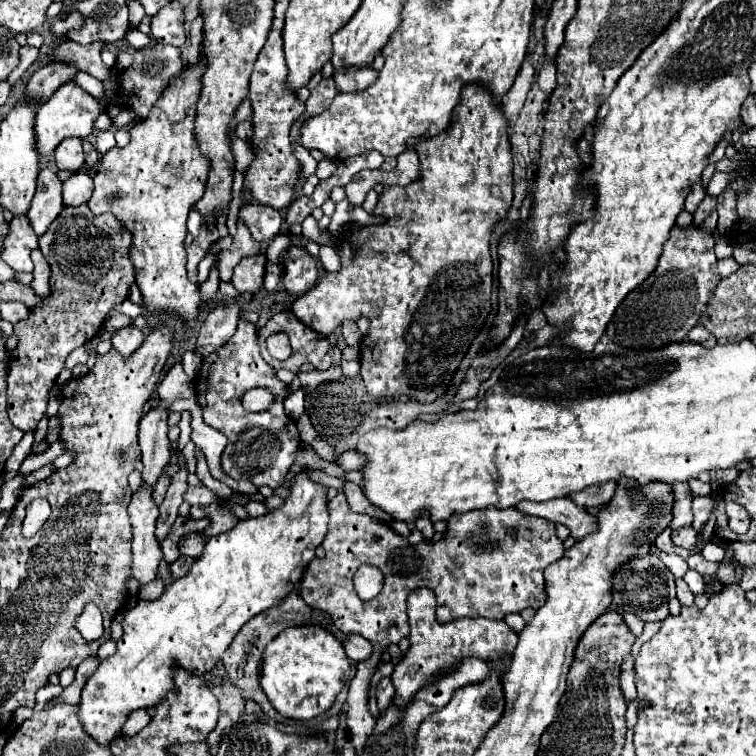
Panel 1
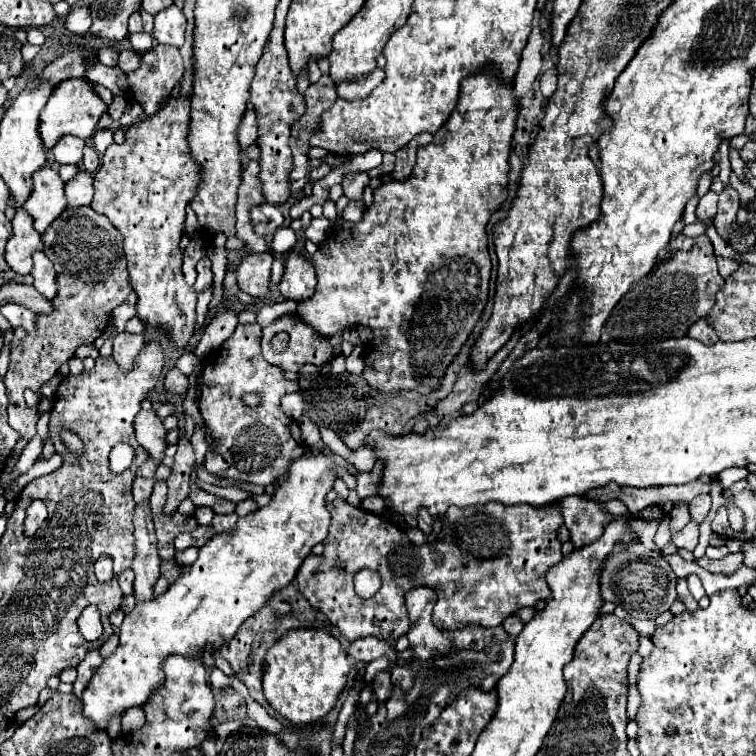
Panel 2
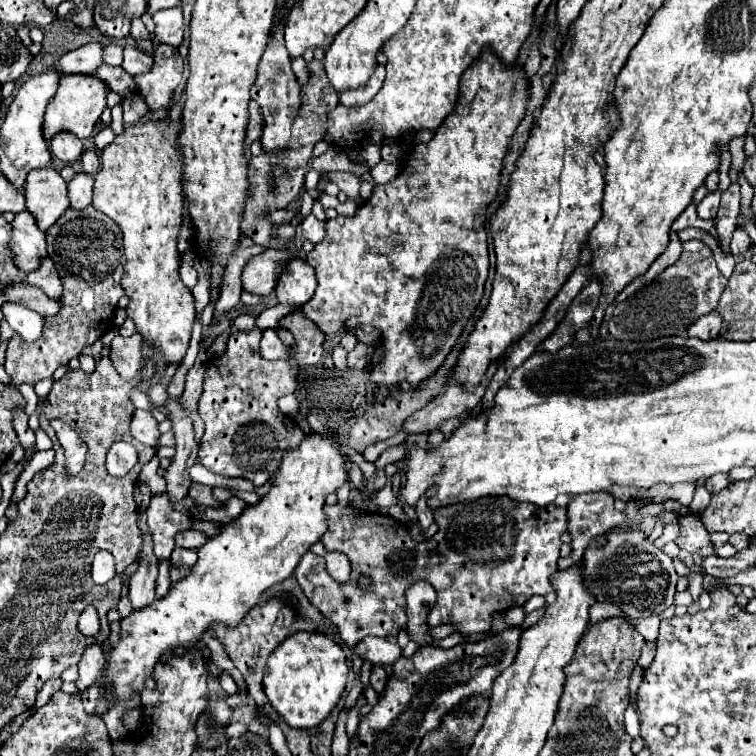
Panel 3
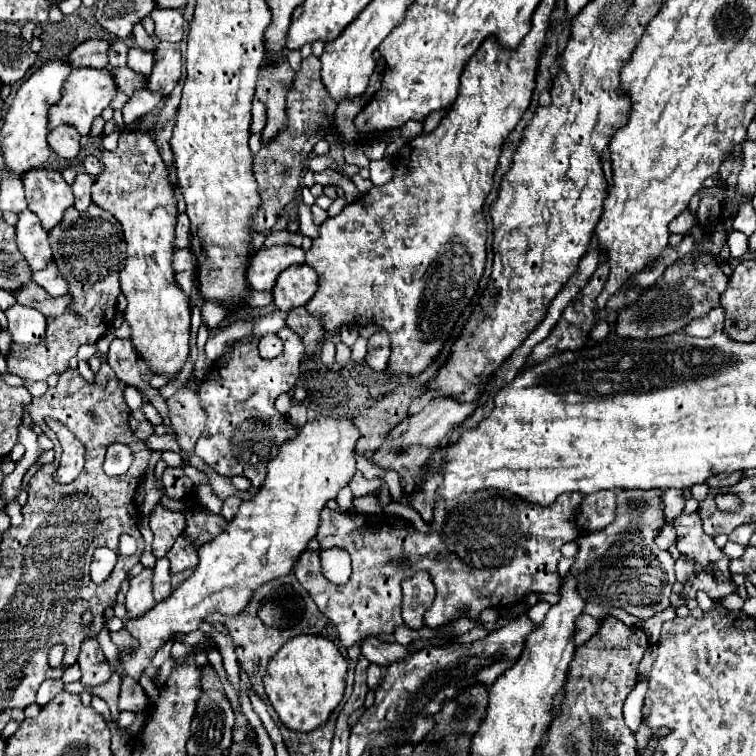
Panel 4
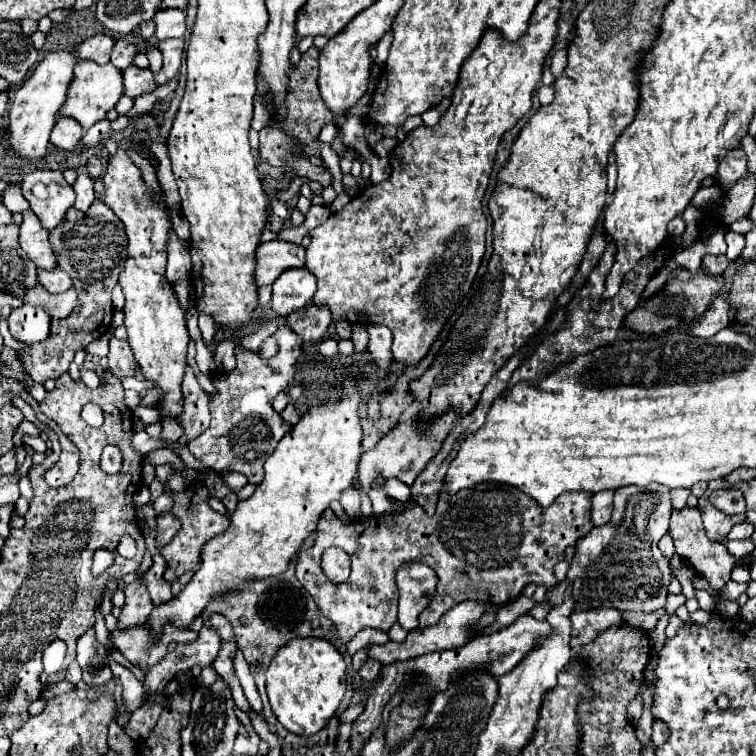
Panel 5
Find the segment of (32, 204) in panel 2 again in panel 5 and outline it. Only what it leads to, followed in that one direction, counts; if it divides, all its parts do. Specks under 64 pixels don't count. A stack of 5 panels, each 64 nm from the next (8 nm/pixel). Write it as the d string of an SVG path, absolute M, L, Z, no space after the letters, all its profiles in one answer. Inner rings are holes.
M38 168L22 178L22 194L46 230L56 228L66 210L74 206L74 190L62 172Z

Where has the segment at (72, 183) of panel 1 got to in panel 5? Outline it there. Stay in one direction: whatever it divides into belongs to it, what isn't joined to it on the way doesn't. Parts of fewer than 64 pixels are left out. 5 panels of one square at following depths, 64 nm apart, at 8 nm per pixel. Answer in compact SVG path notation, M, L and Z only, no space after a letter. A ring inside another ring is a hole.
M80 174L78 180L74 182L74 192L76 192L76 202L74 208L80 212L86 212L90 204L96 200L94 196L94 180L88 174Z

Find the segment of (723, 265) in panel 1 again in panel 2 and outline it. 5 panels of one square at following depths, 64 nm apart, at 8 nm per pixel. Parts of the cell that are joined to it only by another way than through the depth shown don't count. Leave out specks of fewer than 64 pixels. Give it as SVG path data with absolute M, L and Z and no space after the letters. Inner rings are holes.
M718 258L718 272L722 278L728 278L740 264L734 258Z

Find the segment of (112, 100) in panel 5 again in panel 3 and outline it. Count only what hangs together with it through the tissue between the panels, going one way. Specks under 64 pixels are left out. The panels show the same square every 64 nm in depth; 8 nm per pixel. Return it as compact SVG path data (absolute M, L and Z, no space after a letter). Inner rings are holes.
M72 74L72 76L62 76L60 86L56 94L50 98L44 114L44 140L50 142L58 132L72 132L78 138L90 138L92 136L92 126L100 120L102 110L106 108L106 94L108 86L94 76L82 76L82 74Z

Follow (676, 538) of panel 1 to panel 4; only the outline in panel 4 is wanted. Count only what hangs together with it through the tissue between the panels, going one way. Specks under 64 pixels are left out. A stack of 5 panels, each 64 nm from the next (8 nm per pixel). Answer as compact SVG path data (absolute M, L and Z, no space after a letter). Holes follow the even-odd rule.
M682 512L674 520L674 528L678 532L676 546L684 556L702 564L704 570L708 570L708 564L714 562L716 564L714 578L728 580L728 558L714 544L714 540L702 530L702 520L700 520L698 512L692 512L692 514Z

